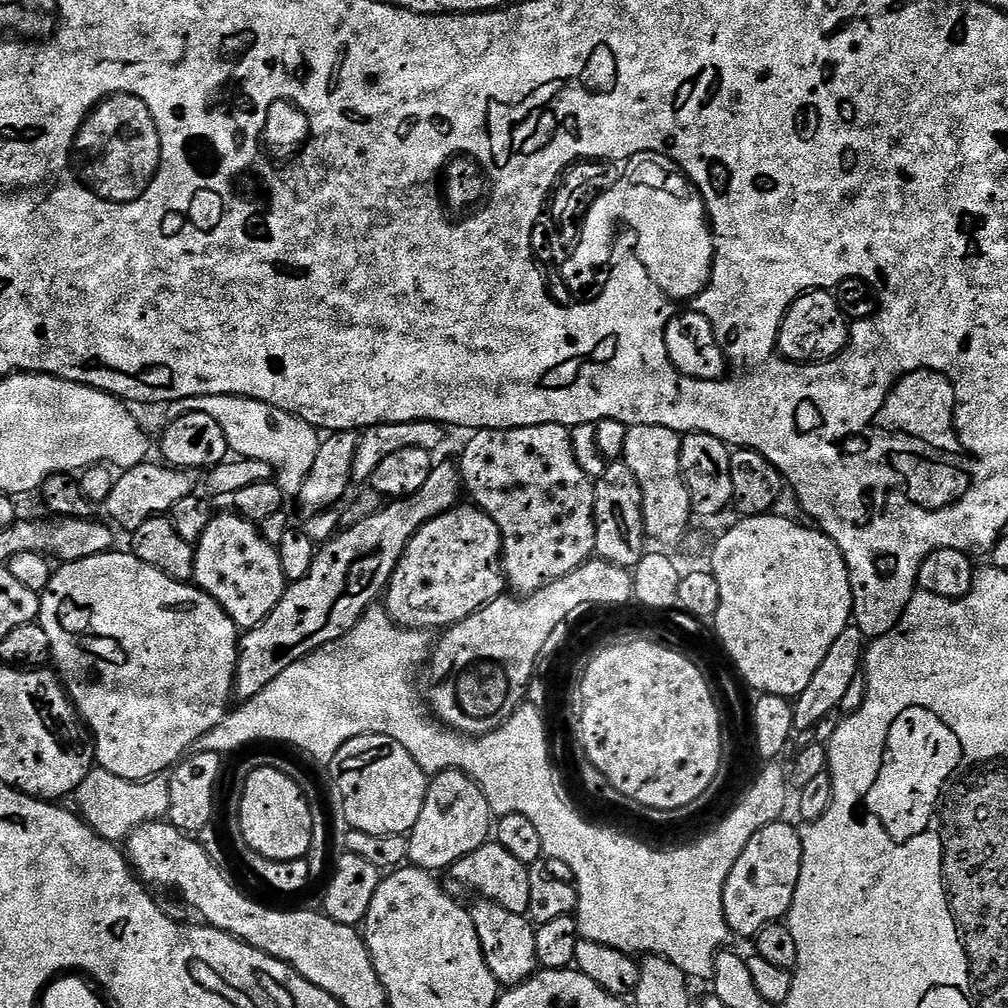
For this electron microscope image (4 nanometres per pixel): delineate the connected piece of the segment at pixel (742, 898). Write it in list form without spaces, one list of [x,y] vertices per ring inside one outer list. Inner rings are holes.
[[[786,823],[766,825],[754,834],[726,878],[724,913],[733,937],[755,938],[766,926],[783,921],[788,915],[802,874],[804,851],[801,833]]]

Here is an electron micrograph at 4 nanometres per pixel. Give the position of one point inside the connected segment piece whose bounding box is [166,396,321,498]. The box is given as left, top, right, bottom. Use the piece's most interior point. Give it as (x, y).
(255, 430)

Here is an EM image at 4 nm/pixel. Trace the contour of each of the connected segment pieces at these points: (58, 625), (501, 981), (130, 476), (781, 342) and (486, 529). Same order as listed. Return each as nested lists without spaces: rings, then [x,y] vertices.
[[[113,550],[106,554],[94,554],[94,558],[82,558],[82,562],[60,564],[53,571],[44,591],[39,593],[39,598],[38,623],[42,626],[42,630],[46,630],[46,638],[50,638],[52,643],[51,663],[63,680],[68,690],[68,697],[75,704],[81,720],[88,725],[96,745],[96,764],[110,774],[127,780],[150,780],[154,776],[167,773],[169,769],[180,763],[191,744],[192,747],[199,745],[201,738],[210,734],[210,730],[214,730],[214,726],[218,726],[218,722],[222,722],[222,718],[228,715],[234,700],[236,663],[240,653],[238,629],[230,614],[226,614],[226,610],[222,610],[222,606],[218,606],[218,602],[214,602],[210,594],[197,588],[195,583],[171,580],[169,576],[162,574],[162,570],[154,570],[154,566],[146,566],[146,562],[133,556],[131,551]]]
[[[480,898],[477,901],[470,908],[474,930],[478,930],[486,966],[490,966],[497,984],[509,989],[535,976],[538,971],[536,928],[531,919],[525,914],[514,914],[514,910],[506,910],[506,906],[493,900]]]
[[[145,462],[133,468],[123,469],[116,476],[114,490],[110,490],[110,498],[106,498],[103,507],[108,508],[107,519],[111,521],[117,529],[125,528],[125,533],[132,533],[155,516],[162,516],[171,513],[182,498],[193,495],[197,491],[197,473],[183,468],[174,468],[163,462]]]
[[[860,275],[841,277],[833,283],[811,285],[802,295],[788,303],[781,315],[774,338],[773,359],[791,360],[803,364],[809,360],[831,360],[846,362],[846,358],[857,355],[862,343],[862,326],[877,321],[882,310],[883,299],[878,295],[878,286],[873,280]]]
[[[457,506],[443,512],[438,518],[426,522],[414,534],[406,546],[392,579],[386,589],[388,617],[402,628],[421,630],[447,630],[460,620],[465,620],[479,608],[484,608],[491,600],[498,599],[505,591],[506,581],[502,571],[502,537],[498,526],[475,506]]]

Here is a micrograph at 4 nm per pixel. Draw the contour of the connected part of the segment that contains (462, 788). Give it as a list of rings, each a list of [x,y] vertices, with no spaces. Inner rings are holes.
[[[447,768],[429,779],[422,814],[418,814],[418,822],[414,822],[407,835],[408,860],[417,868],[440,874],[443,868],[444,871],[451,869],[452,865],[466,858],[466,854],[489,843],[493,828],[494,817],[486,802],[486,794],[482,794],[472,777],[456,768]]]

